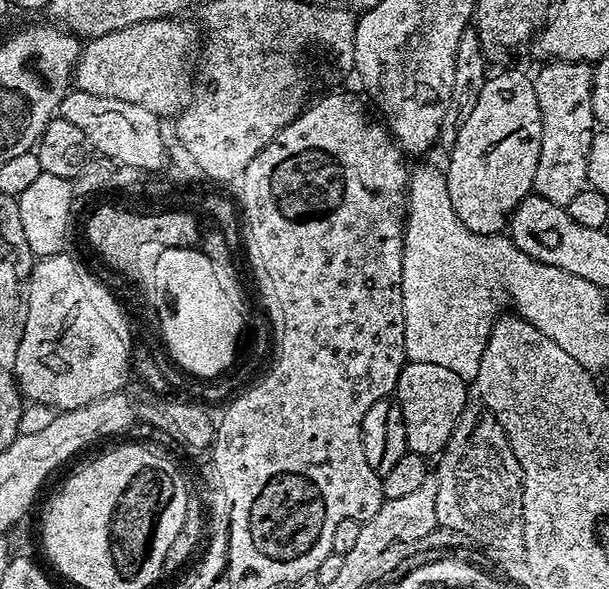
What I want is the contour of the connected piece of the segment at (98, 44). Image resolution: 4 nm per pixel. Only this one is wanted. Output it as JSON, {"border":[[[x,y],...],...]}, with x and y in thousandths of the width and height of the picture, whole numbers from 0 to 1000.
{"border":[[[309,31],[227,37],[181,58],[149,63],[131,83],[131,98],[125,105],[122,124],[123,148],[161,166],[194,166],[200,173],[220,173],[220,180],[235,180],[246,187],[246,194],[264,200],[287,199],[310,175],[309,139],[315,126],[315,107],[320,102],[323,107],[325,83],[332,75],[330,49],[320,39],[315,42],[302,32]]]}

